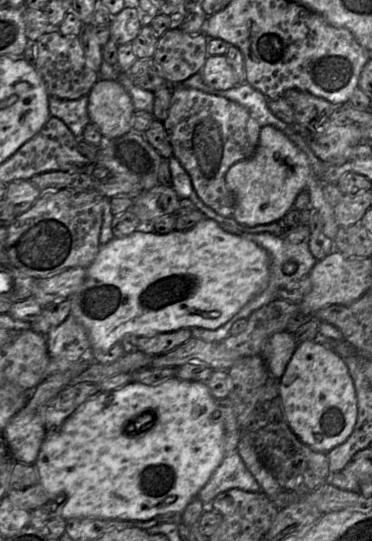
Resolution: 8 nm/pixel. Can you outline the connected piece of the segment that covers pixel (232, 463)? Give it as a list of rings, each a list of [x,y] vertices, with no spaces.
[[[237,451],[223,459],[196,497],[202,501],[206,509],[217,495],[234,488],[254,493],[261,491],[260,485],[246,468]]]

